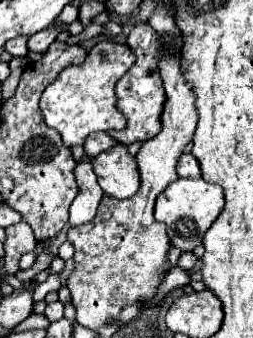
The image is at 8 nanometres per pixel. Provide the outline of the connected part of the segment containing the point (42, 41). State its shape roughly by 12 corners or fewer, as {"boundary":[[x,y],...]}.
{"boundary":[[54,25],[28,37],[30,53],[46,53],[60,31]]}

